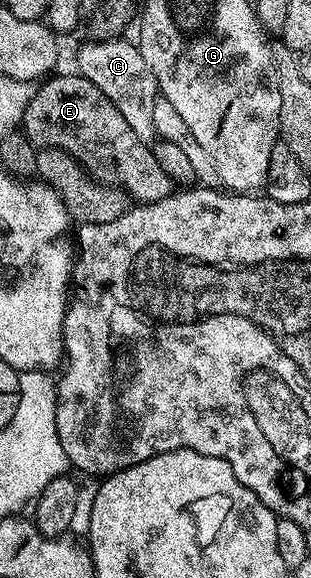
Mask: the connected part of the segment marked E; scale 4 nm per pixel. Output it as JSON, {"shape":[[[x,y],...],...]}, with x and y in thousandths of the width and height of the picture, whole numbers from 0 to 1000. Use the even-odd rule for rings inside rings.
{"shape":[[[254,125],[228,126],[183,126],[132,140],[113,151],[119,152],[116,164],[106,170],[100,164],[87,171],[77,185],[71,230],[93,247],[119,256],[158,253],[212,261],[228,273],[241,273],[270,289],[270,299],[286,308],[338,318],[370,318],[415,344],[428,343],[421,346],[428,351],[505,349],[556,336],[559,317],[547,311],[547,304],[534,304],[534,298],[521,298],[508,277],[495,277],[486,251],[428,228],[418,215],[392,208],[392,194],[367,187],[357,173],[299,142],[267,135]]]}

